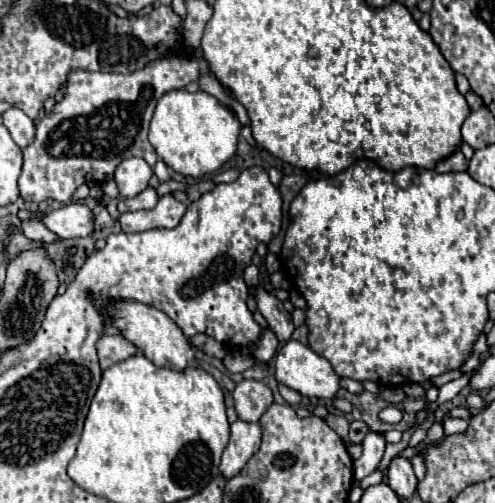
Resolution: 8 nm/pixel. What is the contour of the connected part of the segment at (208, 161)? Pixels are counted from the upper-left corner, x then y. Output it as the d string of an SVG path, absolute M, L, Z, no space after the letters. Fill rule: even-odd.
M185 89L167 91L155 107L149 141L157 155L185 177L203 177L215 173L237 151L241 123L235 113L205 91L189 93Z

